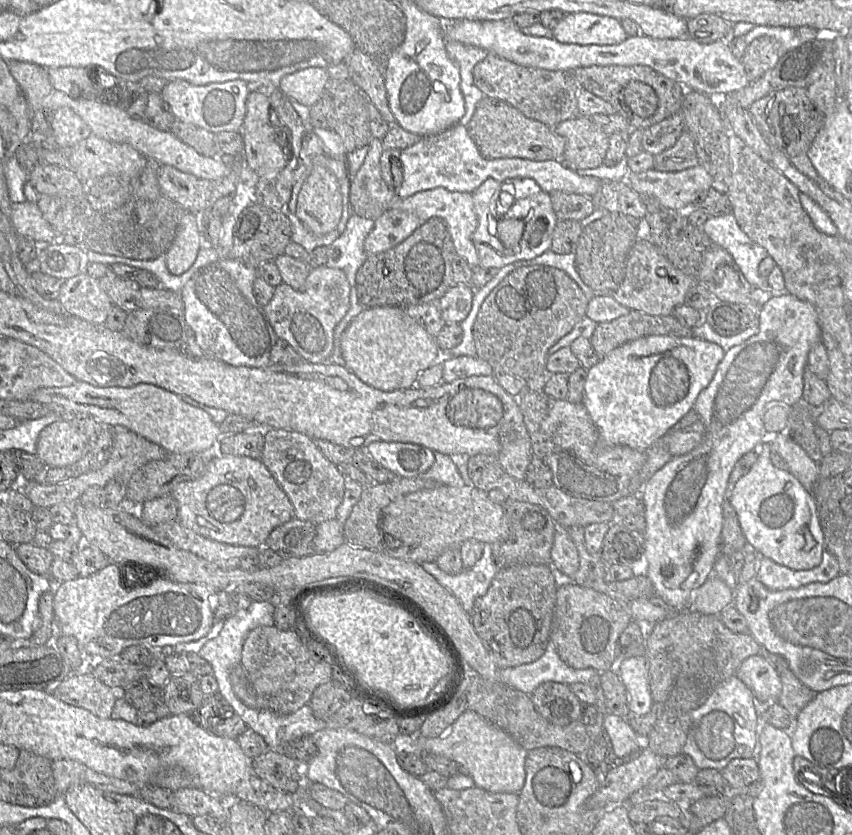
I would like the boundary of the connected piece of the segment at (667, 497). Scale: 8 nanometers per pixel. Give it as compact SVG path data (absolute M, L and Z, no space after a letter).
M771 290L773 297L757 312L759 332L725 352L710 384L698 395L693 409L705 427L701 443L692 451L674 456L643 486L640 497L645 505L646 529L643 533L643 562L638 572L644 572L653 584L655 595L678 612L690 611L695 590L713 575L719 556L723 525L723 503L729 476L736 462L747 452L758 450L768 439L763 413L772 402L792 406L803 399L804 370L810 349L821 341L821 329L813 305L782 291Z

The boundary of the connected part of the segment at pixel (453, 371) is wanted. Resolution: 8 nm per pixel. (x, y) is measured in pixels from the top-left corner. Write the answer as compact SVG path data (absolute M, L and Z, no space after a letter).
M443 356L439 362L442 365L442 380L445 383L451 383L455 380L464 379L470 376L494 375L492 367L477 356Z

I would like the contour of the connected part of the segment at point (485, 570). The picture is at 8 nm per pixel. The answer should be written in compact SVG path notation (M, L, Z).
M484 543L483 554L474 566L464 569L459 574L448 574L442 571L436 562L418 564L447 588L469 614L475 600L486 594L499 569L492 557L491 544L488 543Z

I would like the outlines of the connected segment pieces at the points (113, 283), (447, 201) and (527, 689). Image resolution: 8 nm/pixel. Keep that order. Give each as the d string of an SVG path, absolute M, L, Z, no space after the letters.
M114 272L107 273L100 278L99 283L113 304L127 312L156 307L183 310L180 293L164 287L148 288L134 280L122 278Z
M443 187L420 191L407 198L394 196L389 209L399 209L415 215L420 225L430 218L442 219L449 230L456 254L464 258L472 269L479 267L477 250L473 243L473 234L478 225L474 211L472 193L452 192Z
M550 640L544 654L536 661L499 669L498 681L531 695L544 682L553 681L567 685L588 683L597 672L594 668L575 669L568 666L559 657Z

